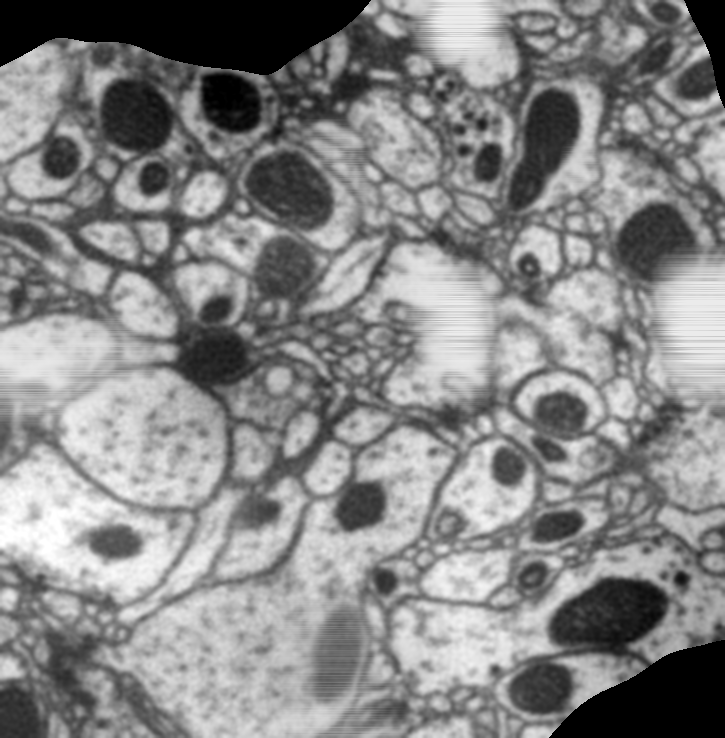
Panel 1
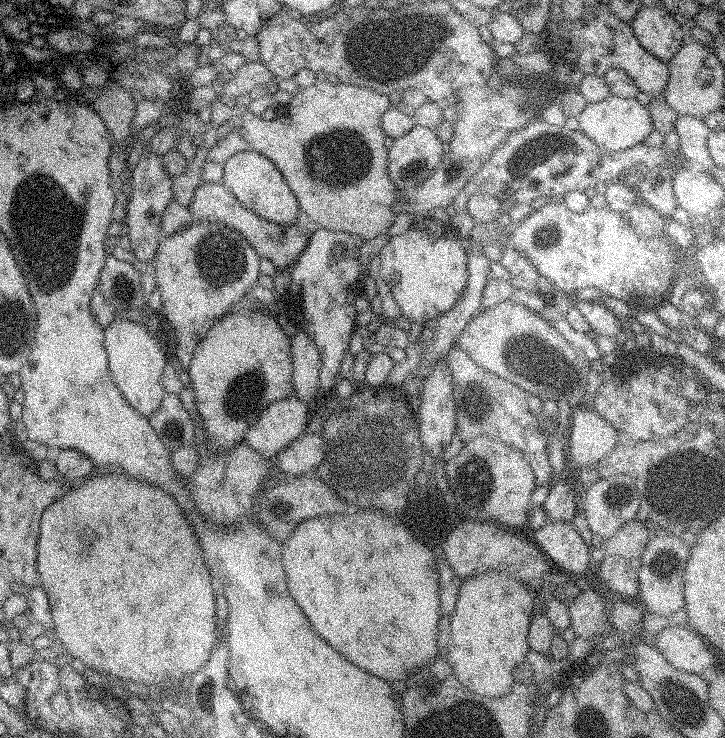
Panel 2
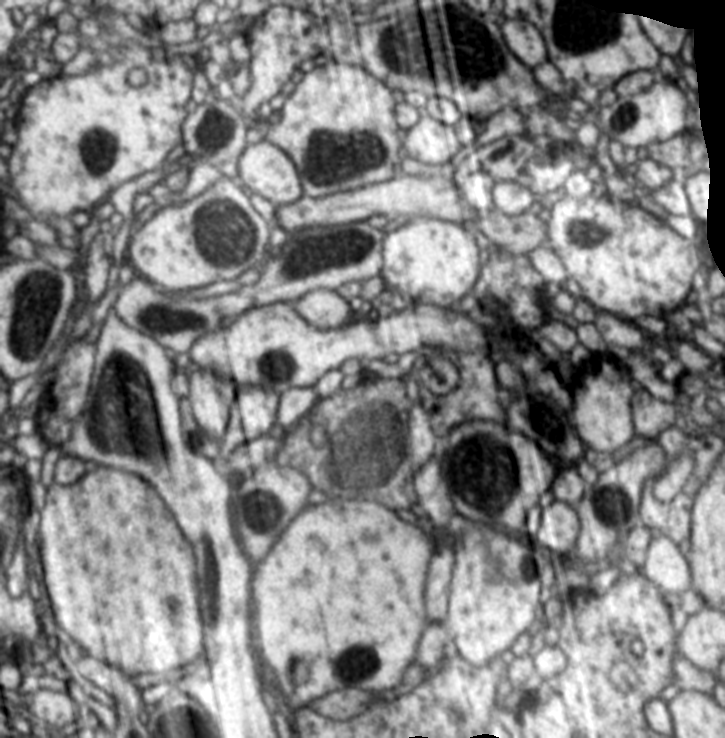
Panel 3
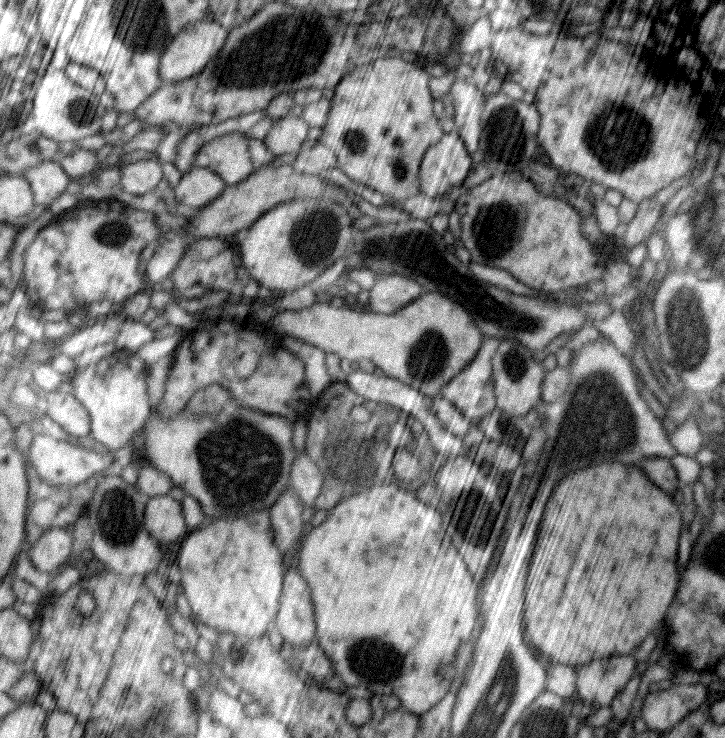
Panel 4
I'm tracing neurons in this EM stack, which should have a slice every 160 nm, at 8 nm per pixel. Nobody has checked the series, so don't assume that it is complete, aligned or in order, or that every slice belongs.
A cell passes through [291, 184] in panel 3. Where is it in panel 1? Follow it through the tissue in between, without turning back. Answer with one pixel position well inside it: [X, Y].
[565, 404]

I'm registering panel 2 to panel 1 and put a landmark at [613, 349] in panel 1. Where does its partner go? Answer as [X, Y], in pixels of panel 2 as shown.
[288, 128]

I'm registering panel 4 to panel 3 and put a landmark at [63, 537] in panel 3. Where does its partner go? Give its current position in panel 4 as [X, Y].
[661, 537]

